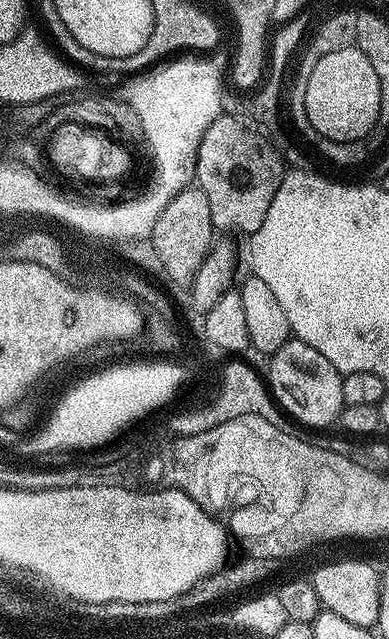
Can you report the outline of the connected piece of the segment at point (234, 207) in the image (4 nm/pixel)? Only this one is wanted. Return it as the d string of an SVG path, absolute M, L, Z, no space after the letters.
M220 114L200 137L194 154L194 182L209 201L212 228L219 233L240 231L244 237L254 235L269 213L269 205L284 174L284 164L271 155L254 135L248 135L229 121L229 114Z

